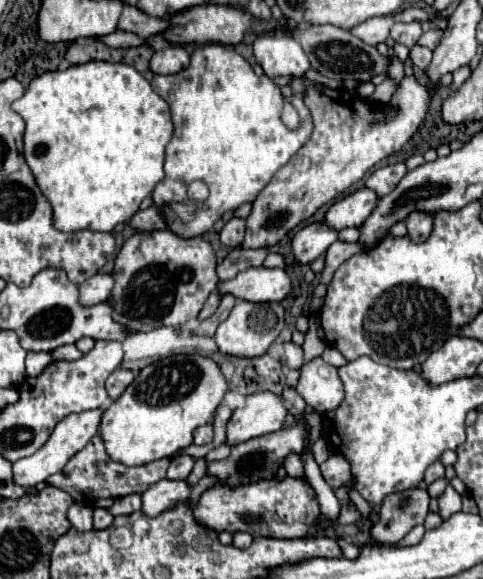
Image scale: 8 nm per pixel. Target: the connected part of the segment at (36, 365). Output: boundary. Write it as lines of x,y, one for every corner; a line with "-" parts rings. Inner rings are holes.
29,352
27,360
25,360
25,364
27,364
27,376
29,378
39,376
47,368
47,364
51,364
51,362
53,362
53,358
51,358
49,352

